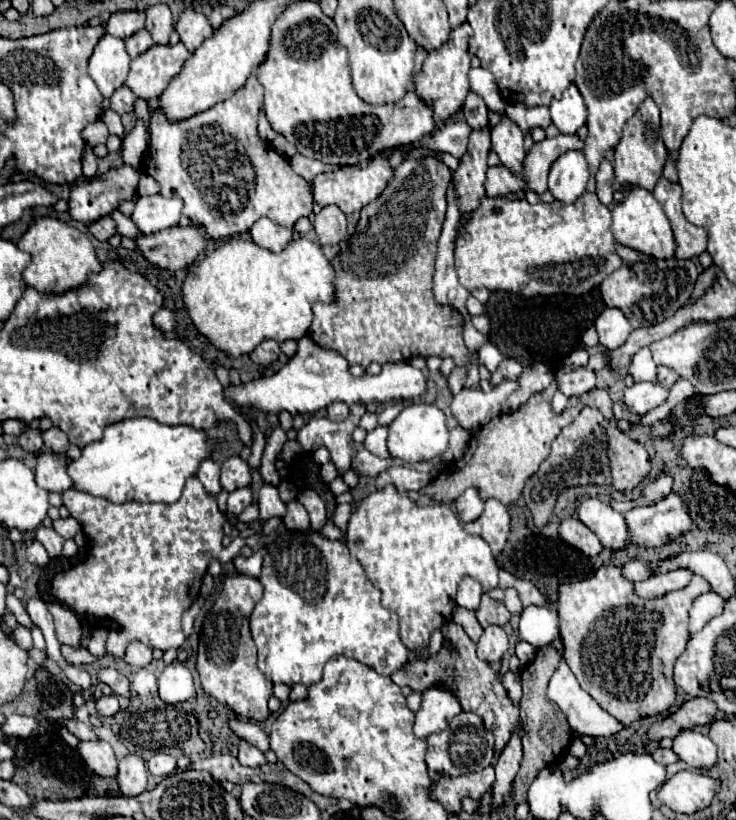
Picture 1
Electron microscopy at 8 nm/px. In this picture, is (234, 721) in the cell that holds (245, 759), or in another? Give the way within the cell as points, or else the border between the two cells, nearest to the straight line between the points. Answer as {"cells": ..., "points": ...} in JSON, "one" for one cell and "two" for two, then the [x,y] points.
{"cells":"two","points":[[240,739],[247,740],[249,744],[257,746],[257,748],[259,748],[259,750],[261,750],[261,752],[264,753]]}

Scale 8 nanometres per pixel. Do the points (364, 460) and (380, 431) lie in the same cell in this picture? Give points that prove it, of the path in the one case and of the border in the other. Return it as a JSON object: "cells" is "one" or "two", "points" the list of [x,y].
{"cells":"two","points":[[362,446],[369,450],[369,452],[375,454],[375,456],[380,456],[381,458],[386,458],[390,456]]}

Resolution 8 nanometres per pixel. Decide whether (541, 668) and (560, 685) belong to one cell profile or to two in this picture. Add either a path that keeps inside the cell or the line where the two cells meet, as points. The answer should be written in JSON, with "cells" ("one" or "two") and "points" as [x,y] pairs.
{"cells":"two","points":[[564,659],[560,661],[559,667],[550,679],[547,692],[548,699],[552,700],[552,703],[555,703],[556,707],[559,707],[563,713]]}

